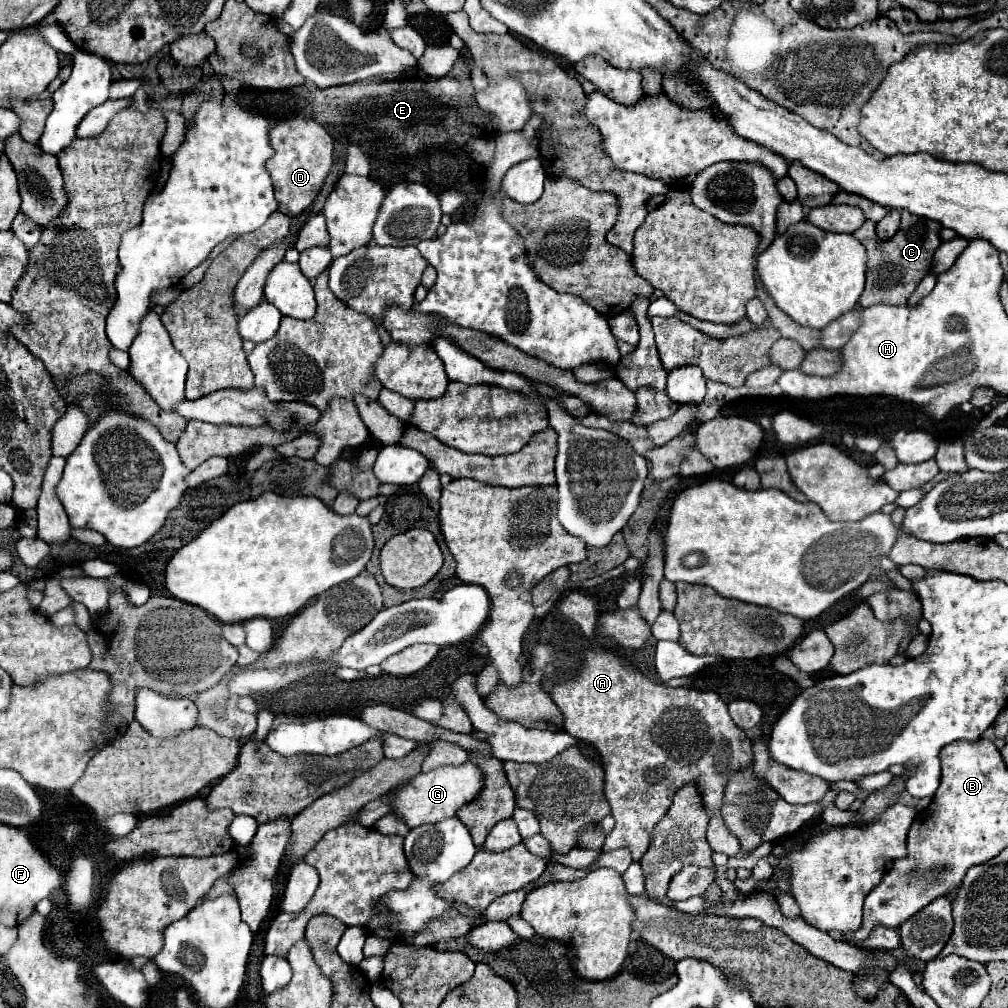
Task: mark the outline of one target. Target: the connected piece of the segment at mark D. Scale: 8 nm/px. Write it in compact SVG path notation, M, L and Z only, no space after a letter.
M290 118L272 128L270 146L274 148L274 156L266 162L266 170L272 178L276 200L286 208L288 214L298 216L316 200L326 176L332 170L334 140L316 120Z

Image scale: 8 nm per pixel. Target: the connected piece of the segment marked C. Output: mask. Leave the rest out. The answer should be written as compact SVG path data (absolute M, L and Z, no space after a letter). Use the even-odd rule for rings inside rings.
M902 212L902 226L890 240L878 240L876 236L876 224L866 220L854 236L866 246L868 262L866 262L866 288L860 296L860 306L868 308L872 304L892 304L892 306L904 306L920 280L930 274L932 260L936 248L942 244L940 238L942 224L936 224L934 220L912 216L910 212Z

